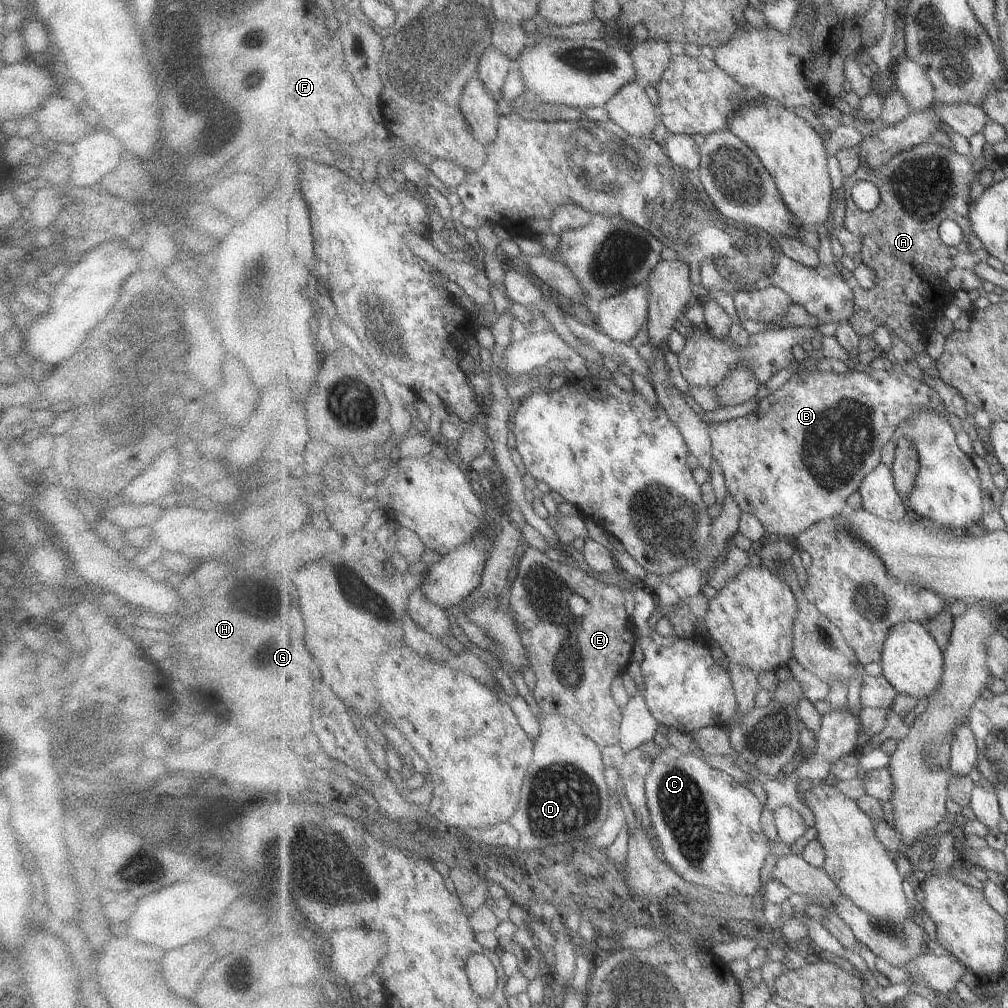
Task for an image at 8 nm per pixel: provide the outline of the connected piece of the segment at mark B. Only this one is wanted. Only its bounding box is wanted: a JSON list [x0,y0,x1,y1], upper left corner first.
[709,362,946,538]

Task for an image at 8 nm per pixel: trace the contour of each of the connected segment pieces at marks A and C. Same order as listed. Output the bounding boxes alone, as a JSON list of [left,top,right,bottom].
[[842,141,1003,355],[645,745,772,897]]

